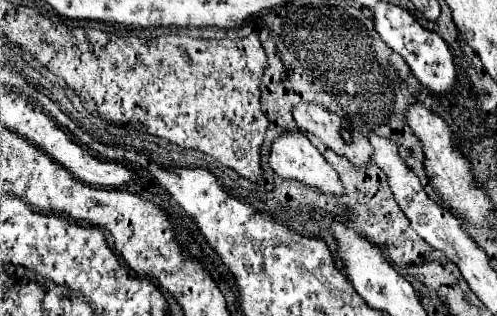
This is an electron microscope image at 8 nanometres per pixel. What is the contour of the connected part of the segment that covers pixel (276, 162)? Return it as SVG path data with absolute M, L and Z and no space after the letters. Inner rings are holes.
M300 130L282 132L278 138L274 138L270 154L268 154L268 164L278 176L302 180L304 184L310 184L310 186L322 190L326 196L340 196L344 192L344 186L342 186L336 170L324 160L324 156L314 148L314 144L308 140L308 136Z

